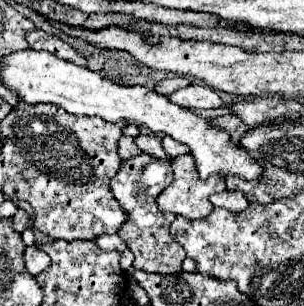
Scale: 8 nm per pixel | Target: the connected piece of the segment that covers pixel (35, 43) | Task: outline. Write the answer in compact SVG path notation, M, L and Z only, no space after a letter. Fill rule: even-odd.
M35 28L33 32L27 32L27 42L29 42L29 48L33 48L33 50L45 50L63 60L71 60L77 66L85 66L85 60L79 58L79 54L67 42L63 42L61 38L53 36L53 34L47 34L47 32Z

